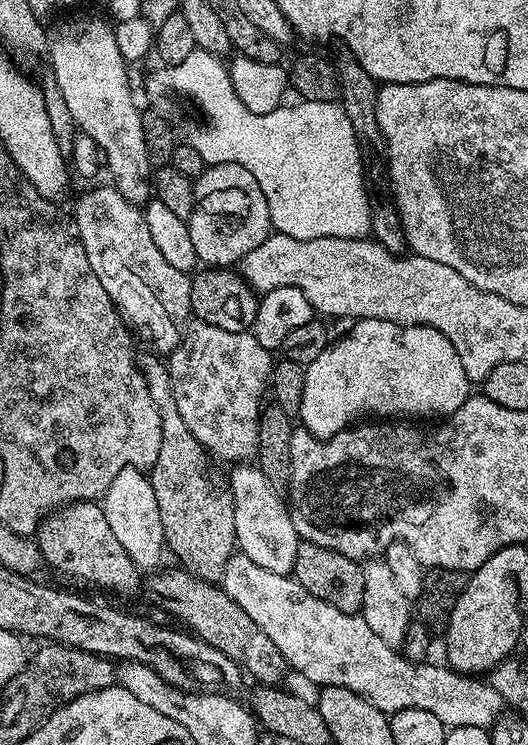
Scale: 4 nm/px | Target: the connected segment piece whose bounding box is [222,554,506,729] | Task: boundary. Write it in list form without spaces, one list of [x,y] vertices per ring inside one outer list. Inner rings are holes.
[[[233,554],[226,562],[224,575],[222,577],[224,592],[282,650],[285,662],[294,673],[301,672],[310,683],[315,686],[342,686],[346,690],[354,690],[370,706],[374,706],[379,712],[391,714],[393,712],[429,712],[438,718],[438,722],[444,724],[445,729],[457,728],[458,726],[478,726],[479,728],[491,729],[498,717],[505,711],[506,705],[502,694],[494,690],[487,682],[480,678],[473,678],[471,675],[456,672],[443,663],[432,664],[425,662],[413,664],[407,660],[397,649],[386,646],[370,626],[366,626],[363,615],[354,612],[343,612],[334,606],[330,606],[322,598],[314,598],[310,590],[306,590],[291,575],[283,576],[274,574],[270,570],[262,570],[258,562],[250,562],[250,558]]]

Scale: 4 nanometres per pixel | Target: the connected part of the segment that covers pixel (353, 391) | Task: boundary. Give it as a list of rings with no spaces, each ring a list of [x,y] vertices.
[[[357,320],[351,327],[352,329],[337,344],[336,341],[329,343],[328,349],[322,354],[318,354],[318,358],[314,358],[314,362],[307,364],[304,369],[305,389],[302,393],[302,404],[298,420],[304,429],[310,434],[314,434],[319,440],[328,440],[334,434],[344,431],[345,428],[361,418],[412,418],[408,416],[447,418],[454,414],[454,410],[458,410],[458,406],[462,406],[462,402],[468,400],[470,381],[466,378],[466,370],[462,370],[462,361],[458,359],[458,350],[454,350],[454,346],[450,342],[450,338],[446,338],[446,334],[421,324],[395,324],[389,320]]]

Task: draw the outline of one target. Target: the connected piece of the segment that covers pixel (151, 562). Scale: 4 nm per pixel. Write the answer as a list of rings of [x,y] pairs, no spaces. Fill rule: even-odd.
[[[123,468],[105,490],[102,507],[111,532],[117,536],[118,542],[122,542],[122,550],[130,554],[136,567],[141,570],[159,569],[160,559],[166,556],[166,545],[162,518],[158,514],[158,498],[154,498],[151,479],[139,468]]]

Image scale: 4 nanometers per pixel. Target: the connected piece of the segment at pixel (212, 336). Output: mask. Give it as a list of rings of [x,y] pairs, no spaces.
[[[193,319],[166,363],[178,414],[207,453],[241,464],[257,455],[262,398],[270,388],[274,358],[251,331],[221,330]]]

